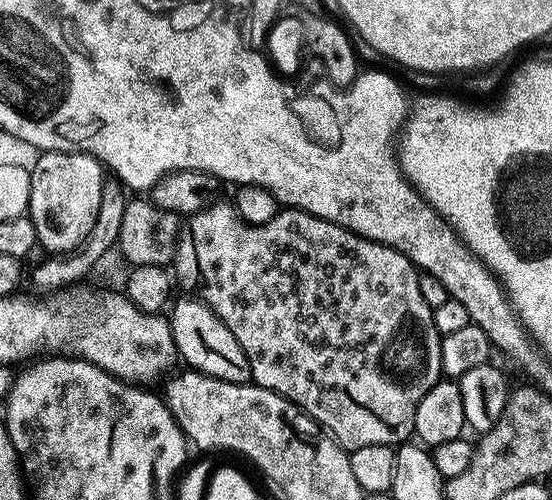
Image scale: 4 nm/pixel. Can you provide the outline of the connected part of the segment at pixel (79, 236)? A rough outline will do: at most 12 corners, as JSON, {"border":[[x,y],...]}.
{"border":[[46,151],[29,172],[29,220],[49,253],[84,244],[102,164]]}

